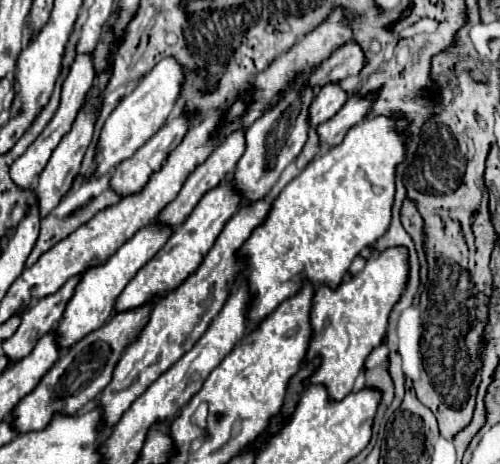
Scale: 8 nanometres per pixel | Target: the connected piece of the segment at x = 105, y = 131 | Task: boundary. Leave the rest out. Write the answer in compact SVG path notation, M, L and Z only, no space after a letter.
M163 58L149 74L141 78L135 90L117 104L117 108L111 112L111 116L103 124L99 140L97 140L93 178L105 176L111 168L119 166L119 162L133 156L137 148L141 148L161 128L161 124L165 122L165 118L169 116L169 112L173 110L177 102L181 82L183 82L181 66L173 58Z

